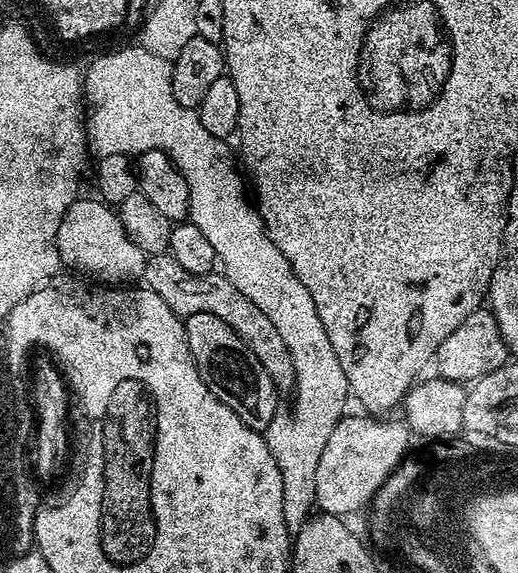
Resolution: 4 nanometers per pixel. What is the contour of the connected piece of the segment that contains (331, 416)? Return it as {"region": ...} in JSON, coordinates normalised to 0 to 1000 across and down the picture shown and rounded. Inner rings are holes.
{"region":[[[261,80],[205,91],[185,99],[166,126],[162,119],[170,265],[181,276],[216,269],[259,276],[286,262],[324,267],[363,318],[365,389],[386,394],[413,433],[427,473],[456,506],[514,548],[541,579],[569,649],[568,707],[554,719],[550,714],[533,721],[510,759],[548,841],[552,923],[571,932],[608,892],[608,836],[618,792],[653,733],[670,717],[676,668],[656,639],[656,625],[649,625],[649,611],[641,611],[625,562],[618,562],[618,548],[610,548],[602,513],[595,513],[587,492],[571,485],[560,459],[533,436],[514,407],[506,375],[479,340],[454,267],[450,272],[436,253],[442,250],[431,239],[402,234],[380,194],[347,185],[347,178],[336,175],[328,148],[334,120],[330,106]]]}

